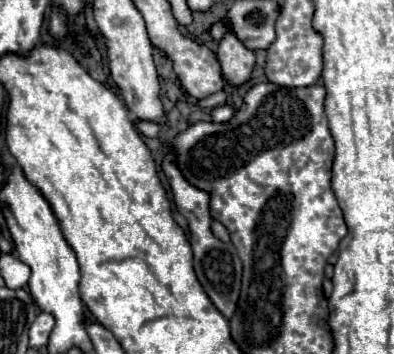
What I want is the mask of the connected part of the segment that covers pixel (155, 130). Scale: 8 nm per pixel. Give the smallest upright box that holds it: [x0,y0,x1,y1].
[135,120,159,138]

